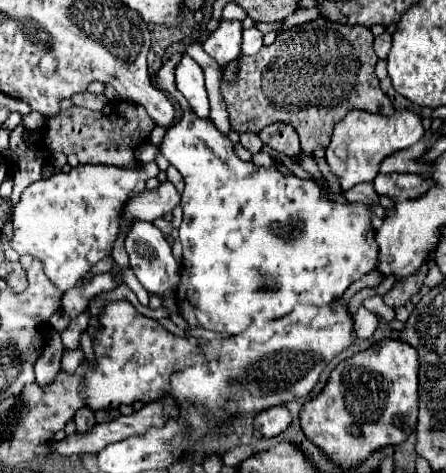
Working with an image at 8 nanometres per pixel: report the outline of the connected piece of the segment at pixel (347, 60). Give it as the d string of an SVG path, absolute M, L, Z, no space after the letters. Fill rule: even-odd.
M317 18L313 22L305 22L287 32L281 32L271 46L263 46L253 56L241 56L235 80L229 82L221 78L221 96L225 100L231 128L239 134L253 132L259 134L263 126L275 122L291 124L301 140L301 152L313 156L317 148L327 148L335 120L341 120L351 110L379 112L391 116L395 112L391 100L383 94L379 80L375 76L377 56L373 52L373 34L363 26L347 26L335 24L327 18Z

